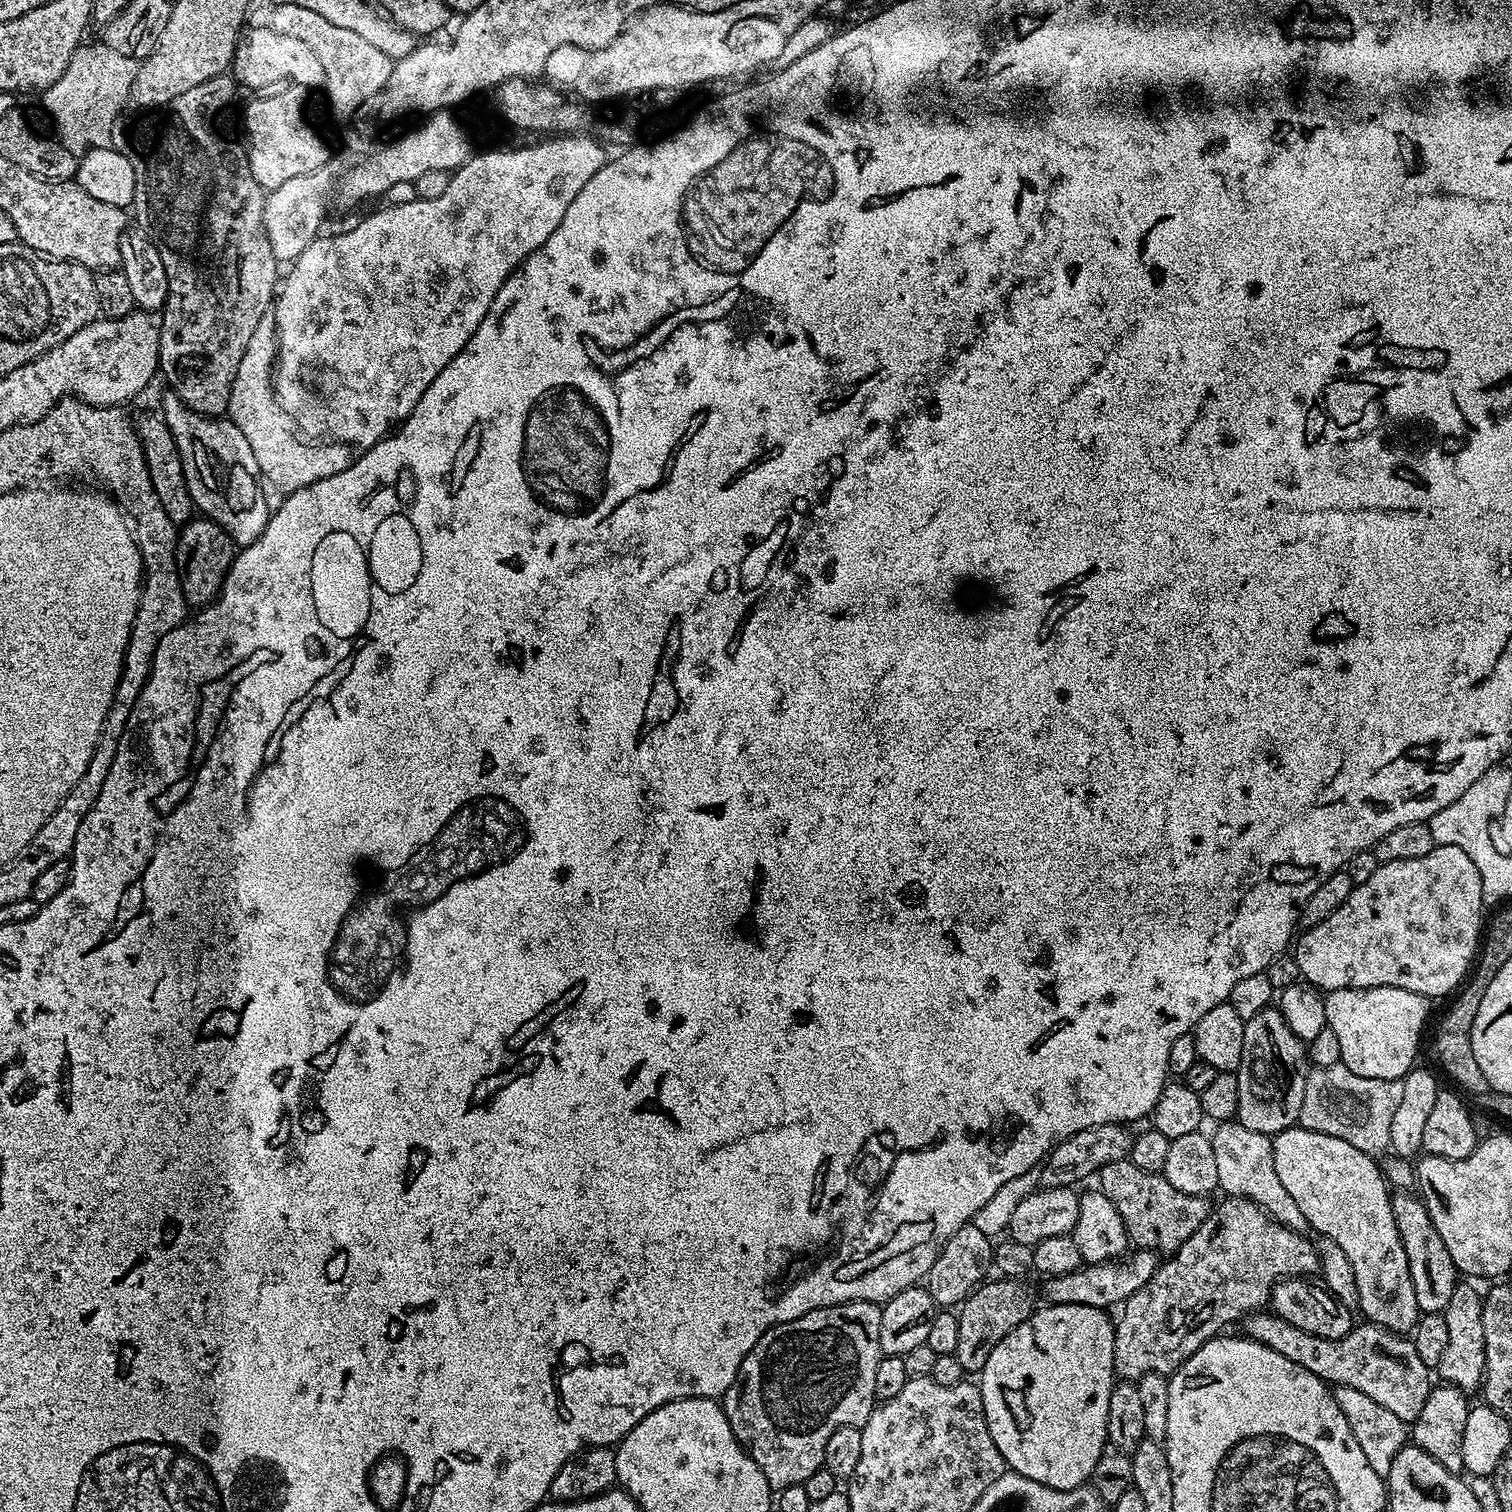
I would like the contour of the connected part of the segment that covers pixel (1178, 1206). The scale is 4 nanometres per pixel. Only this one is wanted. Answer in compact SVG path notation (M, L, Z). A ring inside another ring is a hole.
M1131 1158L1102 1166L1098 1173L1099 1180L1099 1191L1114 1202L1114 1210L1122 1214L1129 1241L1140 1250L1151 1250L1157 1254L1176 1253L1182 1242L1186 1242L1186 1238L1202 1226L1210 1211L1209 1201L1205 1197L1174 1190L1163 1174L1138 1170Z

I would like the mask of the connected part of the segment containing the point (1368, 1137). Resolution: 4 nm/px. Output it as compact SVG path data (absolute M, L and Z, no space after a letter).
M1341 1063L1312 1068L1305 1078L1299 1127L1342 1138L1342 1142L1350 1142L1350 1146L1358 1146L1358 1150L1369 1154L1387 1153L1390 1148L1390 1122L1398 1111L1403 1085L1403 1080L1362 1078Z

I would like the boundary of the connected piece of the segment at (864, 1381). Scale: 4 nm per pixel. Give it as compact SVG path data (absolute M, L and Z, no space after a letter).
M851 1300L845 1304L810 1310L810 1314L802 1314L802 1318L794 1318L785 1324L775 1324L773 1328L766 1330L766 1334L762 1334L762 1338L758 1338L754 1350L750 1350L750 1354L746 1354L734 1382L724 1391L722 1407L730 1422L730 1430L734 1430L734 1438L743 1446L748 1457L756 1463L758 1470L762 1470L762 1474L766 1474L766 1482L773 1490L795 1484L804 1485L806 1478L810 1478L810 1474L814 1474L814 1470L824 1467L826 1441L829 1440L830 1434L834 1434L834 1430L838 1430L842 1426L861 1429L870 1418L873 1408L878 1403L874 1390L874 1374L878 1370L878 1362L882 1355L878 1342L880 1310L881 1305L871 1300Z

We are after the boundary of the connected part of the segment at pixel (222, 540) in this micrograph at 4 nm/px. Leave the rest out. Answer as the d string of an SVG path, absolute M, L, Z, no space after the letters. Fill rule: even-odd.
M193 518L179 529L176 538L176 565L180 571L182 594L189 606L199 610L219 596L237 551L237 545L233 544L228 531L213 520Z

